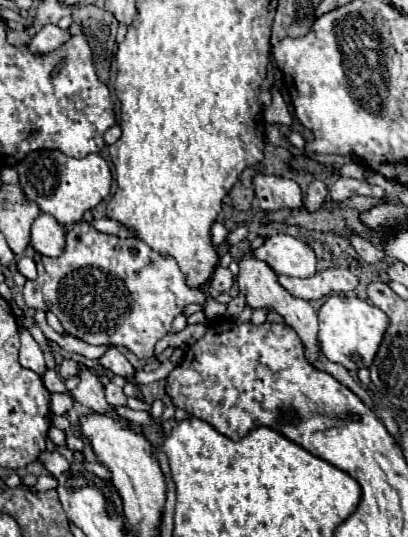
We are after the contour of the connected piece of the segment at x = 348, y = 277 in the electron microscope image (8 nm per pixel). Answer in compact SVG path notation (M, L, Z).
M330 268L310 278L292 278L292 276L278 276L282 288L302 300L318 300L328 294L350 292L358 286L358 278L346 268Z

